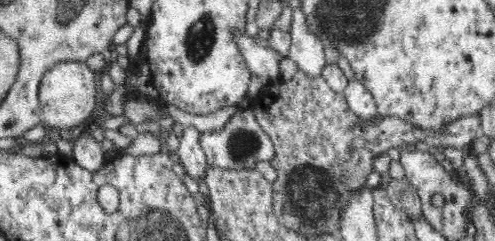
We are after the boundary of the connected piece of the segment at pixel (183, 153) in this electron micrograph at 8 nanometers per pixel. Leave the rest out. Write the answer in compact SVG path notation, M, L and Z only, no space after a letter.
M192 126L184 128L182 138L179 138L177 154L187 172L197 182L205 178L205 170L208 166L206 155L200 145L201 133Z

